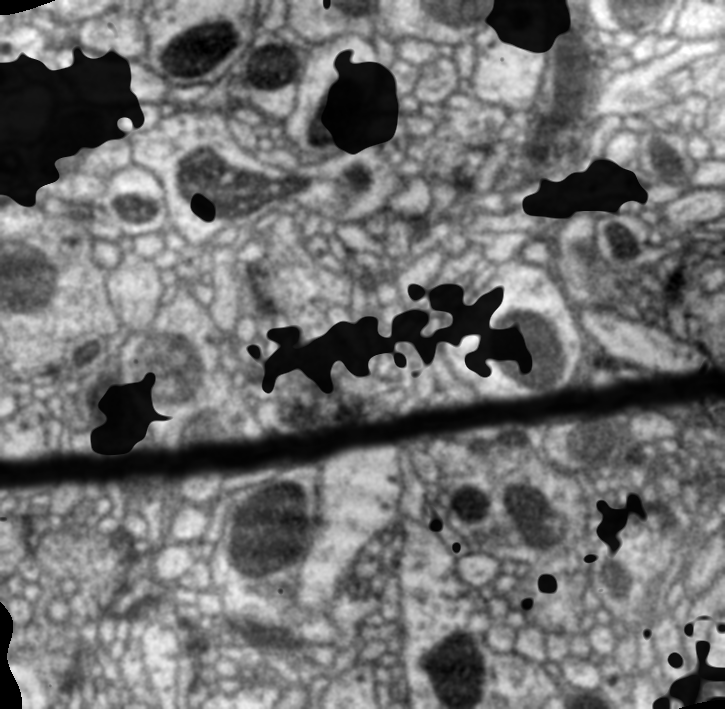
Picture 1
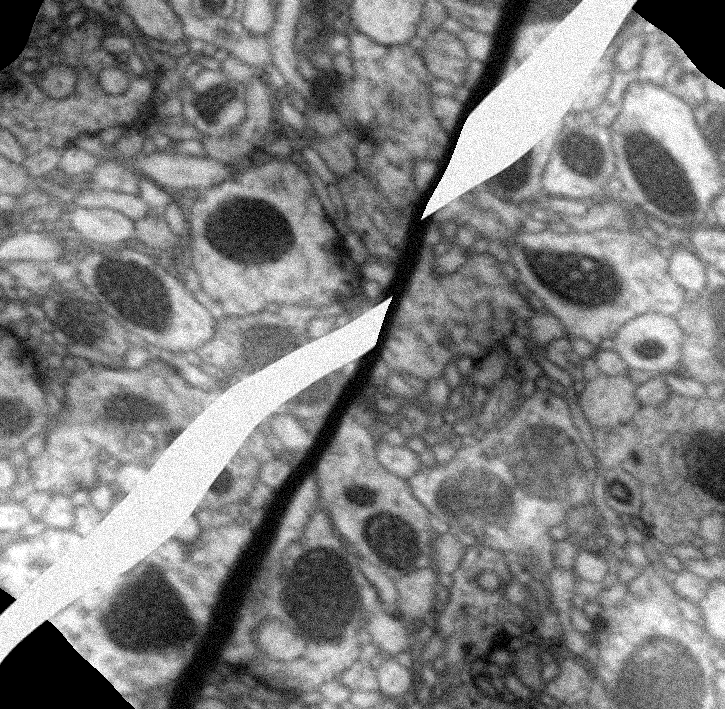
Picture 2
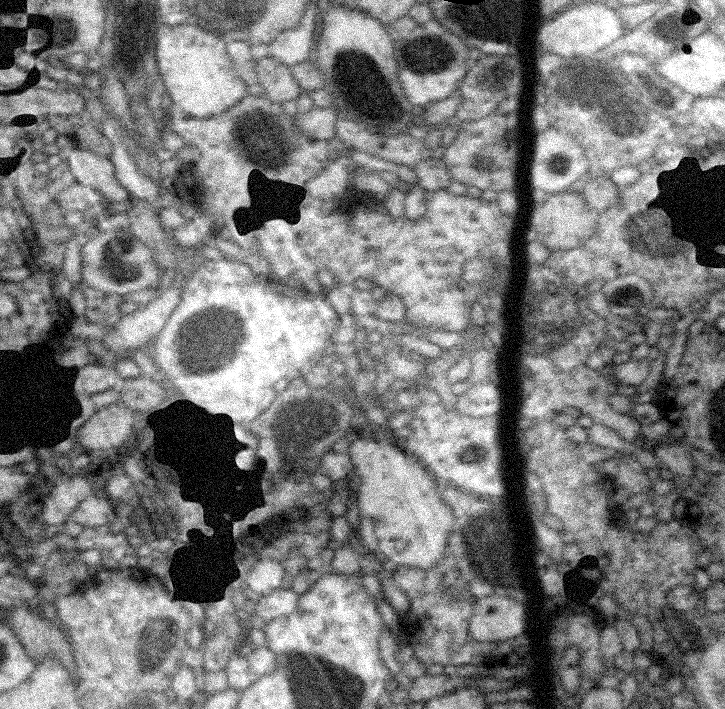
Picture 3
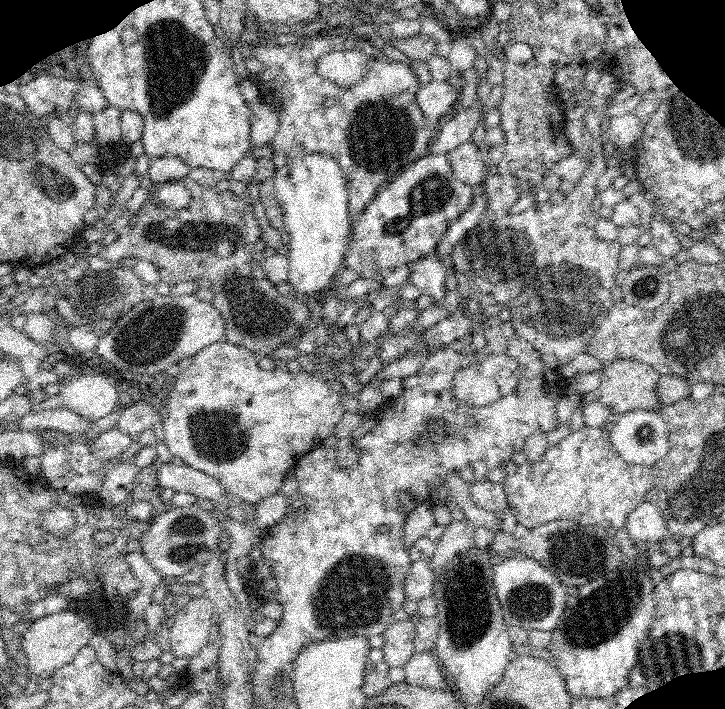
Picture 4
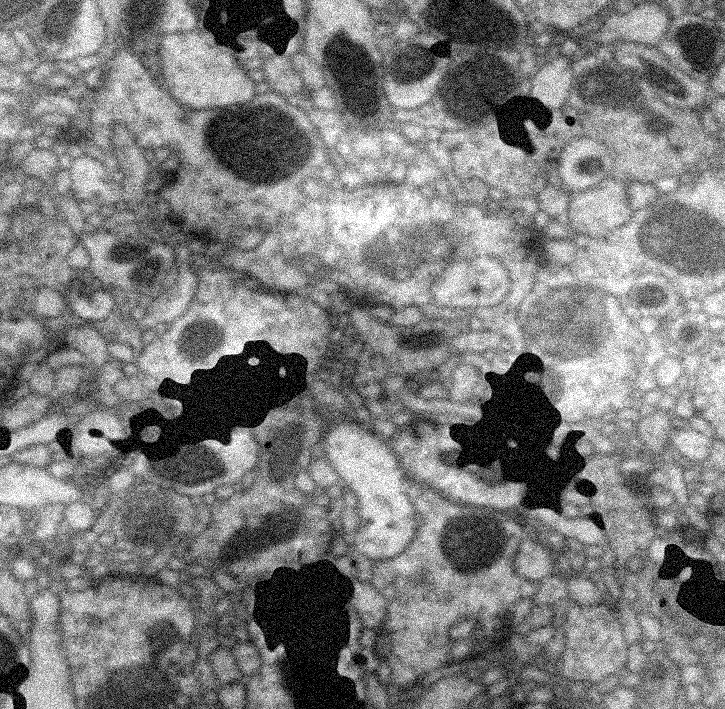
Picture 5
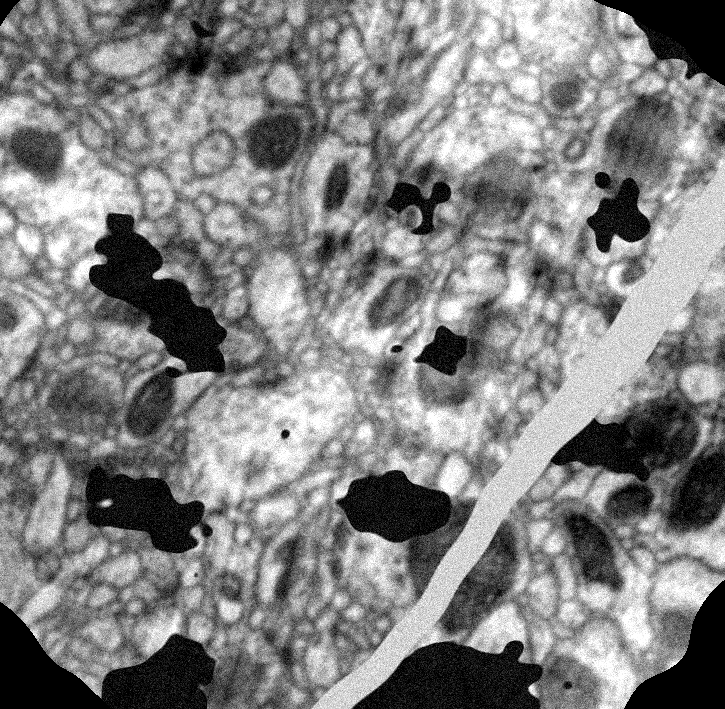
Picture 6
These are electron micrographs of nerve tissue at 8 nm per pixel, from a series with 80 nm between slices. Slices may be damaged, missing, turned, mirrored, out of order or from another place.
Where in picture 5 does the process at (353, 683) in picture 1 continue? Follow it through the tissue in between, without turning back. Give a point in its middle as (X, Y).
(442, 706)

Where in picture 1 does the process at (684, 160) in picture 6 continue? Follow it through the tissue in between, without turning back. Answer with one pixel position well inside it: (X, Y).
(38, 278)

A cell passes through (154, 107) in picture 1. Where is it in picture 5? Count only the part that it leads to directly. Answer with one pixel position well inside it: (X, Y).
(551, 87)

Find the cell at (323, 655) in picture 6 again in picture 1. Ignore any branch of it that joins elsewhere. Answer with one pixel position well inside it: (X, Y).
(623, 146)

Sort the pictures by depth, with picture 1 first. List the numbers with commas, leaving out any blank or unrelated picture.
1, 2, 3, 4, 5, 6

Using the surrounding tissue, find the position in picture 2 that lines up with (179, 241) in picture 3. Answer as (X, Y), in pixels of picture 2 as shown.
(281, 131)

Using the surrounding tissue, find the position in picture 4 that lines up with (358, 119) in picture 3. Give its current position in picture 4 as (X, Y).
(444, 576)

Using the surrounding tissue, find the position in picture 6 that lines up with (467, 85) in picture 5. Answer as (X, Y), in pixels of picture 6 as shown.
(652, 451)

